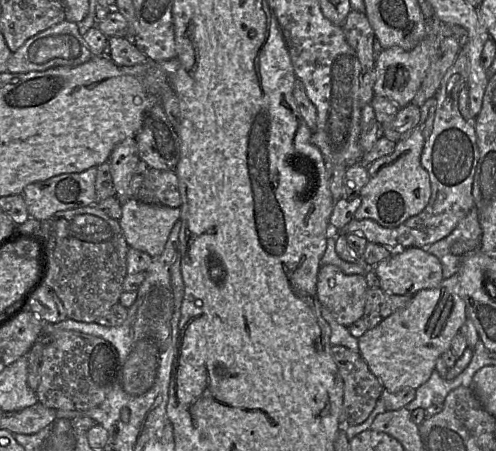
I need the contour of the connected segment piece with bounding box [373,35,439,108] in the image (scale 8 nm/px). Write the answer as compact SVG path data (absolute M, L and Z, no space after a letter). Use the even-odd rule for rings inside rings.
M426 35L410 51L398 46L383 49L375 59L376 82L373 87L374 95L389 99L399 108L411 103L438 47L439 41L436 36Z

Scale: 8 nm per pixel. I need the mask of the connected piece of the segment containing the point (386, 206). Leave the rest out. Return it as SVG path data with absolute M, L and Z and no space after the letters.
M418 125L396 142L390 154L367 167L368 182L359 193L361 204L354 213L354 219L372 219L381 226L394 228L419 214L427 206L431 196L431 183L427 170L421 164L424 144L422 125Z

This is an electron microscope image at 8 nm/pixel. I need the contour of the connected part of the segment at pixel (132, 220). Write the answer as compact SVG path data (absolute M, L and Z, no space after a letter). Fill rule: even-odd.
M131 198L122 204L119 224L129 247L158 257L180 214L180 208L146 204Z

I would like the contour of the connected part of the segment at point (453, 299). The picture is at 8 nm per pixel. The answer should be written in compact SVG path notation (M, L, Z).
M454 274L444 279L436 288L418 291L407 306L385 318L376 327L368 329L358 338L359 353L371 372L388 391L396 393L404 388L417 389L429 380L435 370L437 359L445 351L451 349L453 338L460 332L467 318L466 304L461 296L459 276Z

